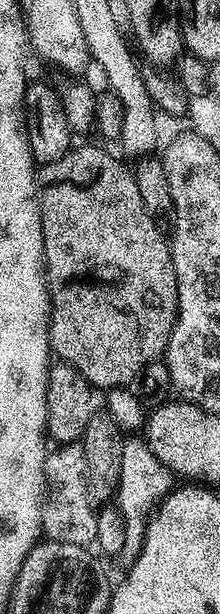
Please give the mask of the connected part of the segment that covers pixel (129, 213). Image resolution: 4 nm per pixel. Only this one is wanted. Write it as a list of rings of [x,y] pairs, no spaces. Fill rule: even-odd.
[[[74,146],[66,155],[59,157],[59,161],[54,163],[44,164],[36,172],[36,182],[39,184],[39,210],[41,212],[41,232],[43,233],[43,274],[45,276],[45,282],[49,288],[49,349],[50,352],[60,362],[67,363],[74,367],[81,375],[97,389],[108,389],[110,387],[123,387],[132,384],[134,380],[140,376],[142,369],[149,363],[160,360],[164,356],[168,346],[169,338],[173,332],[173,326],[177,320],[177,274],[175,273],[175,265],[173,264],[173,248],[170,240],[163,232],[157,228],[158,220],[147,209],[147,205],[143,205],[143,197],[139,197],[139,185],[135,185],[135,177],[132,170],[128,166],[124,167],[115,156],[109,151],[104,151],[101,147],[77,147]]]

